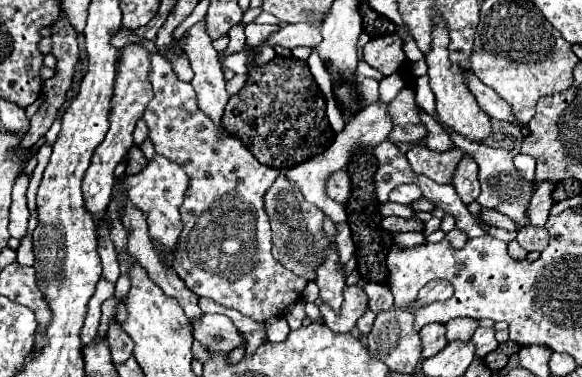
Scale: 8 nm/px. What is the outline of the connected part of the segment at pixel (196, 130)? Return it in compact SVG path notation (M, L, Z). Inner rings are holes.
M152 54L150 62L152 62L150 82L154 86L154 98L150 100L144 112L144 120L150 128L148 136L154 142L156 154L168 156L168 160L178 162L190 178L186 200L180 206L184 230L180 234L180 244L174 260L176 274L186 282L186 286L194 294L212 298L216 304L234 308L256 322L266 322L268 318L284 316L288 306L302 300L302 292L308 280L286 270L270 254L272 242L270 242L270 222L264 210L264 190L272 186L272 182L280 172L256 162L256 158L252 158L252 152L240 140L232 136L222 138L212 120L198 108L192 86L176 80L176 72L172 70L172 64L166 60L166 56Z

